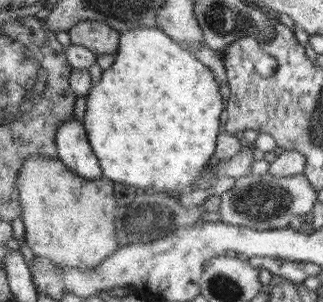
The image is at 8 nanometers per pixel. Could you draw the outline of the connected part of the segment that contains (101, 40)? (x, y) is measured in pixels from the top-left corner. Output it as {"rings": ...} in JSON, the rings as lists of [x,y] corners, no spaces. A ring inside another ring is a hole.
{"rings":[[[82,20],[70,30],[68,34],[71,44],[85,46],[103,54],[115,54],[120,44],[120,32],[113,30],[105,22],[98,25],[92,20]]]}

